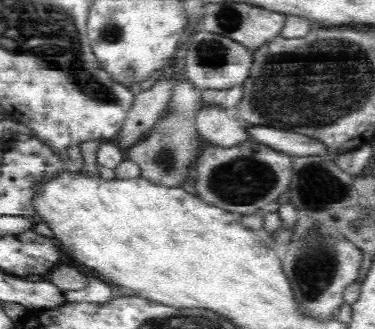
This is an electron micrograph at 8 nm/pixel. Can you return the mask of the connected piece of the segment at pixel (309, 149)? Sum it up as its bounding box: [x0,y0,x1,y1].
[247,125,327,157]

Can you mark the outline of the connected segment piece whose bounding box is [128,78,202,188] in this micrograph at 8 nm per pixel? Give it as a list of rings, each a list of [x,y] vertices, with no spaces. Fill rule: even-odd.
[[[186,78],[181,79],[172,86],[166,110],[172,110],[172,114],[156,122],[153,129],[148,132],[146,142],[138,142],[130,147],[128,152],[130,152],[130,160],[141,168],[141,178],[159,186],[177,188],[186,180],[192,182],[188,175],[188,166],[194,164],[194,160],[201,156],[202,141],[194,142],[199,138],[194,118],[198,118],[198,112],[202,110],[202,90],[198,92],[190,81]]]

